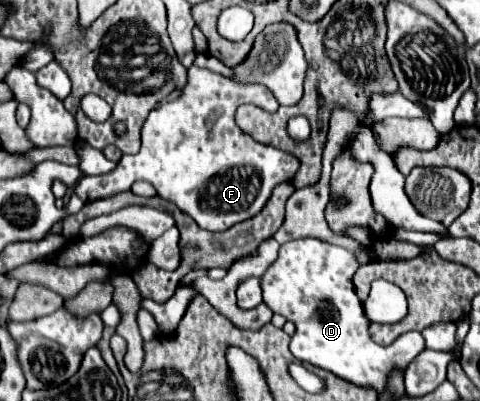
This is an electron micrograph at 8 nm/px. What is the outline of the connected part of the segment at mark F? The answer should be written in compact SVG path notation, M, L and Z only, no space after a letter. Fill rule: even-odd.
M193 65L193 67L189 69L189 77L187 77L187 85L185 85L185 89L183 89L183 95L181 95L177 101L165 103L163 107L153 109L153 111L149 113L149 117L147 117L147 121L143 123L143 129L141 129L141 151L139 151L137 155L123 155L121 161L119 161L119 165L117 165L117 169L111 171L111 173L107 173L107 175L95 175L95 177L89 177L89 175L87 175L87 177L83 177L83 179L79 181L79 185L77 185L77 189L75 189L75 193L79 195L79 199L81 199L83 203L87 203L87 201L95 201L95 199L103 199L103 197L113 197L113 195L117 195L117 193L121 193L121 191L127 191L127 189L131 189L133 181L143 179L143 181L149 181L149 183L157 189L157 195L161 195L163 199L175 203L183 213L187 213L189 217L193 217L195 223L197 223L199 227L207 229L207 231L225 231L225 229L233 227L235 223L241 223L241 221L247 221L247 219L255 217L255 215L265 207L265 203L269 201L273 189L275 189L279 183L291 181L291 179L295 177L295 171L299 169L299 159L297 159L295 155L287 153L287 151L277 149L277 147L263 145L263 143L255 141L251 135L247 135L245 131L241 131L241 129L237 127L237 123L235 123L235 109L237 109L239 105L243 105L243 103L259 105L259 107L265 109L265 111L277 111L277 107L279 107L279 103L273 99L271 91L269 91L267 87L259 85L259 83L249 83L249 85L235 83L235 81L231 81L231 79L227 79L227 77L223 77L223 75L219 75L219 73L215 73L215 71L209 71L209 69L195 67L195 65Z

